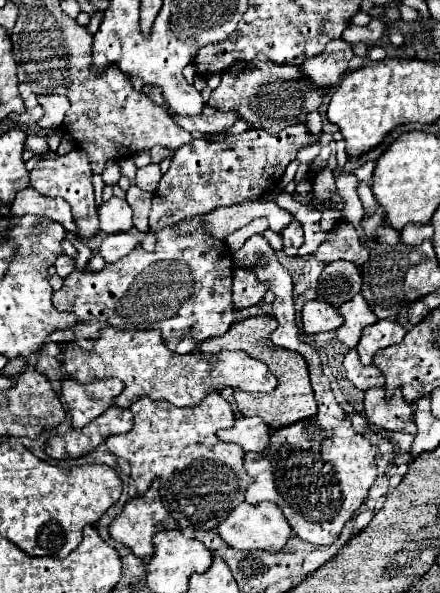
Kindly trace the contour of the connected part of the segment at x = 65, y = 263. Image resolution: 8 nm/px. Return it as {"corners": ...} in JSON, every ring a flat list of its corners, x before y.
{"corners":[[59,254,57,260,55,260,55,268,57,268,57,274,61,278,65,278,65,276,69,276,75,270,75,260,69,258,67,254]]}

